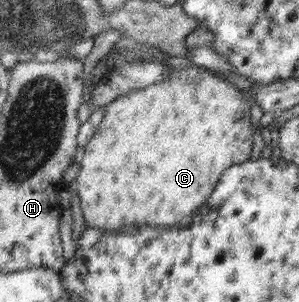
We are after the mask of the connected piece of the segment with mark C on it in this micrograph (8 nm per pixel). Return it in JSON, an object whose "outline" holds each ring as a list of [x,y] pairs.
{"outline":[[[184,67],[174,69],[171,75],[162,82],[151,84],[137,91],[130,91],[105,105],[103,119],[96,127],[96,132],[84,147],[84,152],[79,156],[80,172],[74,179],[73,190],[80,198],[81,209],[88,227],[103,231],[115,231],[124,225],[152,225],[165,227],[172,225],[186,226],[192,222],[195,210],[206,202],[212,194],[220,175],[229,166],[239,165],[250,160],[252,155],[252,124],[250,123],[251,102],[242,94],[242,91],[230,83],[224,76],[215,74],[203,67]]]}

